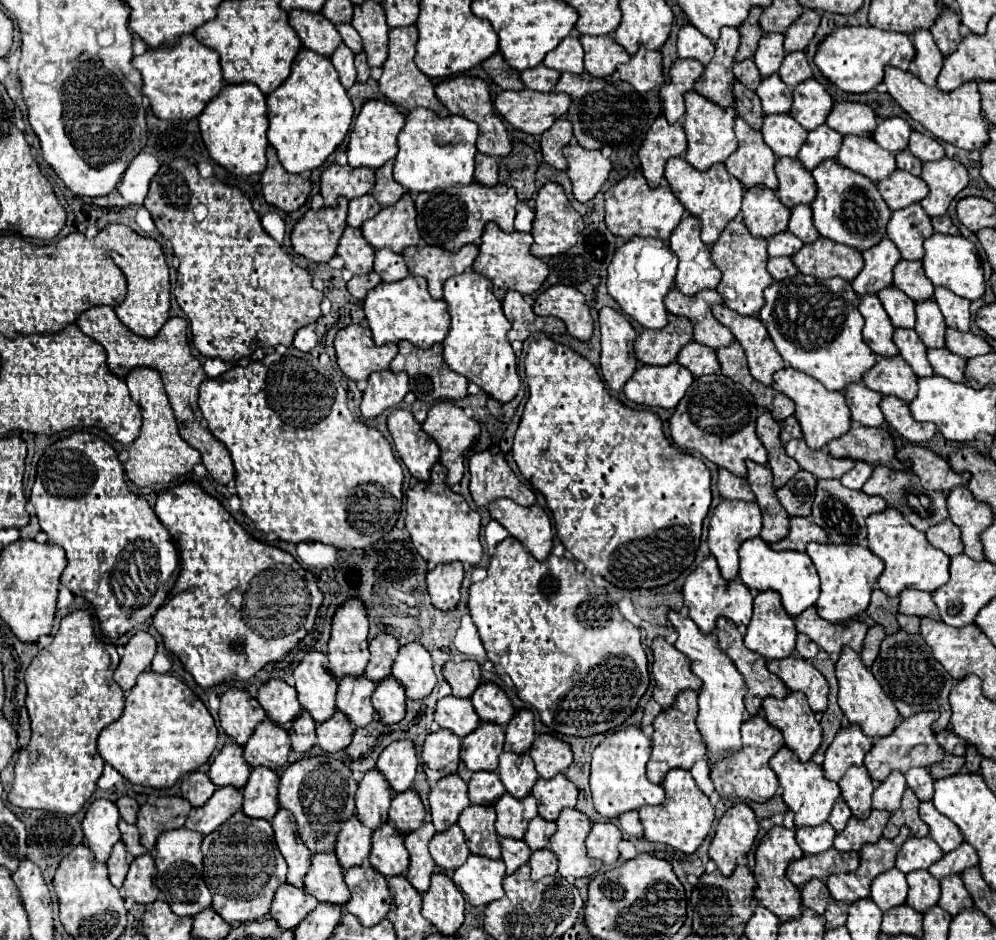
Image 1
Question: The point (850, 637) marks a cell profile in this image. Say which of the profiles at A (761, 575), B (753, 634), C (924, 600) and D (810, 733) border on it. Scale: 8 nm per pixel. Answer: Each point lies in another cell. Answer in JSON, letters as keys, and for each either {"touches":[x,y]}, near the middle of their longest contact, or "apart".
{"A":{"touches":[803,610]},"B":{"touches":[794,625]},"C":"apart","D":"apart"}

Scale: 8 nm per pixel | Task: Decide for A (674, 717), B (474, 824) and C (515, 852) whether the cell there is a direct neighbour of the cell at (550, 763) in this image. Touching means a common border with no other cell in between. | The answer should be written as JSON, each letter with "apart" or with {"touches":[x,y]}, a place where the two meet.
{"A":"apart","B":"apart","C":"apart"}

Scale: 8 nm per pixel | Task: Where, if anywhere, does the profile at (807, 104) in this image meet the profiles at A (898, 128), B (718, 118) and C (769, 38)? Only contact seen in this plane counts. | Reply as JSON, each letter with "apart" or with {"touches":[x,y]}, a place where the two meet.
{"A":"apart","B":"apart","C":"apart"}

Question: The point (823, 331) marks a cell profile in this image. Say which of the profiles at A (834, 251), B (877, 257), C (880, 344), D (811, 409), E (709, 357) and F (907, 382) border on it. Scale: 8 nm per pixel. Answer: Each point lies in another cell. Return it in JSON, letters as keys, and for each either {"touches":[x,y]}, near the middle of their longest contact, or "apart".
{"A":{"touches":[825,278]},"B":{"touches":[853,289]},"C":{"touches":[863,326]},"D":{"touches":[813,377]},"E":"apart","F":{"touches":[869,368]}}

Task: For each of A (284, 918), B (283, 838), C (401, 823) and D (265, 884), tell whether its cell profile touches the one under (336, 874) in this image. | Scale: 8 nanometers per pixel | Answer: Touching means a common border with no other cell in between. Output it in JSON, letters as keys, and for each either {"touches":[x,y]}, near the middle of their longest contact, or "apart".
{"A":{"touches":[311,894]},"B":{"touches":[307,870]},"C":"apart","D":"apart"}

